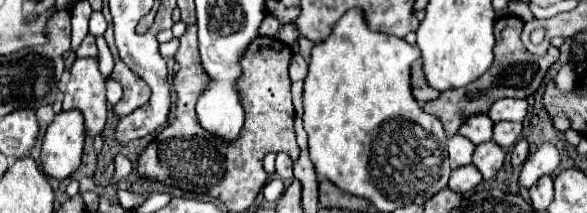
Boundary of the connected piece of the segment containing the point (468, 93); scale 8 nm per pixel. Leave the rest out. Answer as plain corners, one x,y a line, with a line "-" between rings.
502,16
496,20
496,46
494,46
494,62
492,66
472,84
464,86
464,88
456,88
456,90
446,90
440,94
440,98
436,100
430,100
424,104
424,110
426,112
432,112
436,116
440,116
442,124
444,124
444,130
446,130
446,136
452,138
460,124
472,116
472,114
486,114
488,108
500,100
500,98
528,98
532,96
538,86
542,84
542,78
546,74
546,70
558,60
558,48
550,46
548,52
544,56
536,56
536,54
530,54
526,50
526,46
522,44
520,40
520,34
522,34
522,20
516,18
516,16

